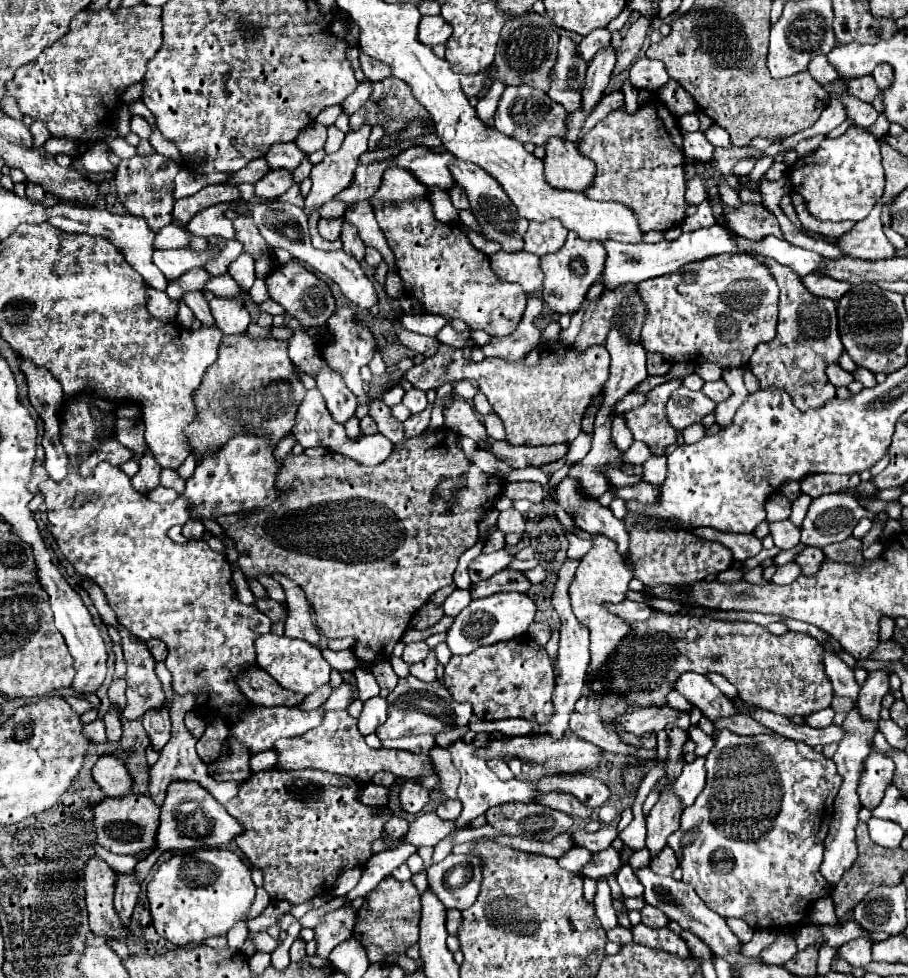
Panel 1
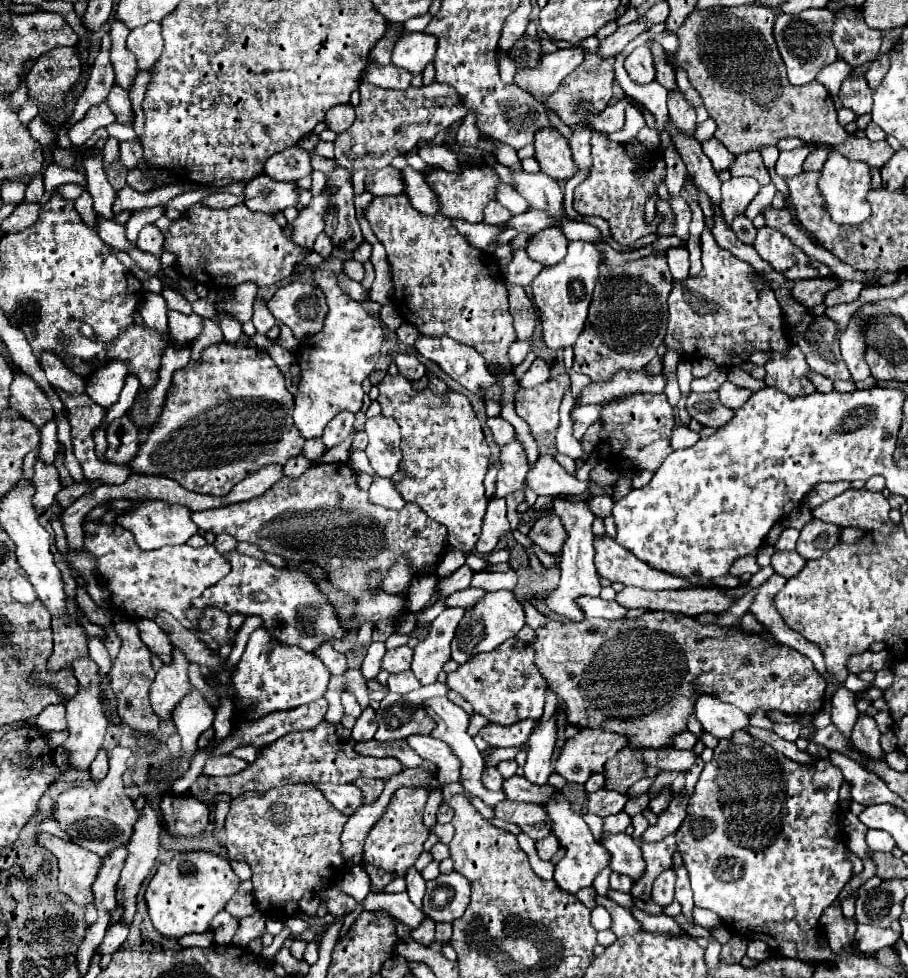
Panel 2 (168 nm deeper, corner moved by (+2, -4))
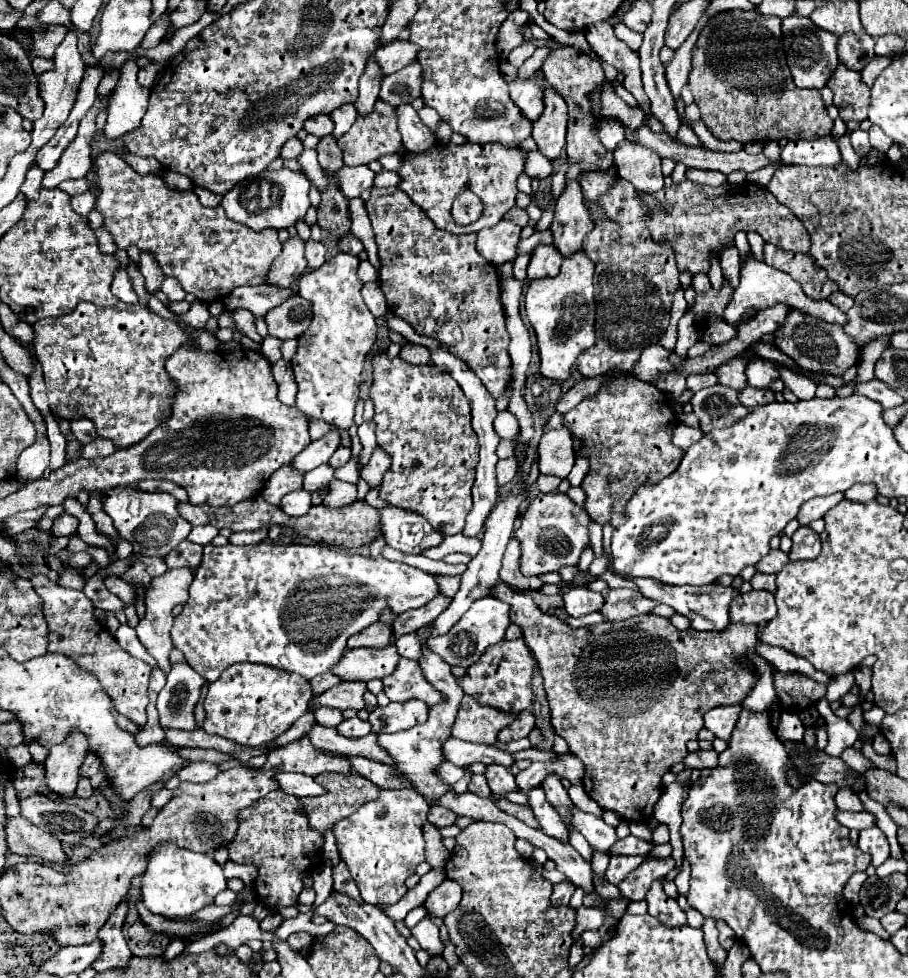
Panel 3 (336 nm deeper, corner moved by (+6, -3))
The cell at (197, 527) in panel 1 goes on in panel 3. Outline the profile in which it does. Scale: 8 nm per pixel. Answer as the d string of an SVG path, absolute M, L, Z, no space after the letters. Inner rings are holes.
M114 487L110 491L102 491L104 511L112 517L120 537L132 543L136 555L148 557L166 557L182 539L188 537L192 525L180 517L176 511L176 499L168 493L146 493L134 487Z

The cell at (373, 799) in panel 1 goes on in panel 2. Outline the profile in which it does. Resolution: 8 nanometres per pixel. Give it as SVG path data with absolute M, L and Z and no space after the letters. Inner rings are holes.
M318 784L318 788L324 792L324 796L344 814L352 816L364 802L362 792L356 790L354 784Z

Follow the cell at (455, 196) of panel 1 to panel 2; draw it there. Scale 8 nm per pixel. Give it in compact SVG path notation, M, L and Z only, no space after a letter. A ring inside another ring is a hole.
M492 200L492 206L486 208L486 212L484 212L484 222L488 222L488 224L502 224L508 218L512 218L512 214L498 200Z

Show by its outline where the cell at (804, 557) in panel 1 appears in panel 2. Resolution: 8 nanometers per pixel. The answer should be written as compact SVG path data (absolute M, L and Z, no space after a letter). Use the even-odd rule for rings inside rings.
M796 550L774 552L774 556L772 556L772 568L776 570L776 574L782 574L784 578L796 576L804 568L804 564L806 564L806 560L800 558L800 554L796 554Z

